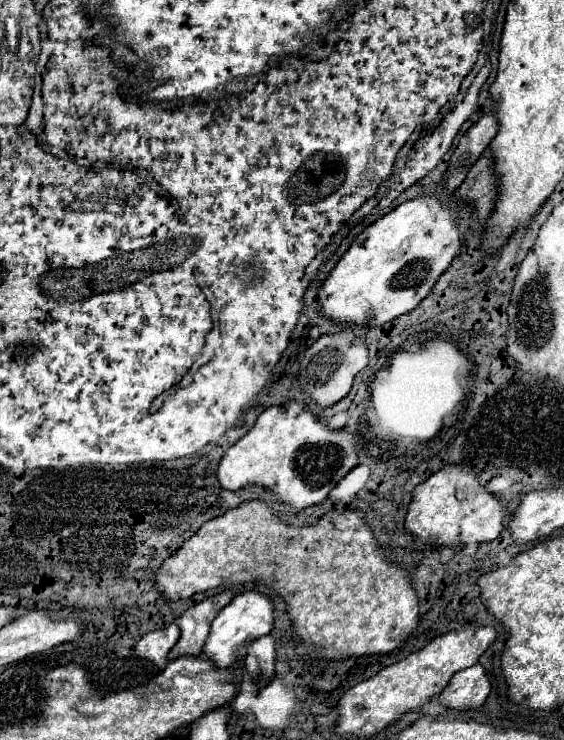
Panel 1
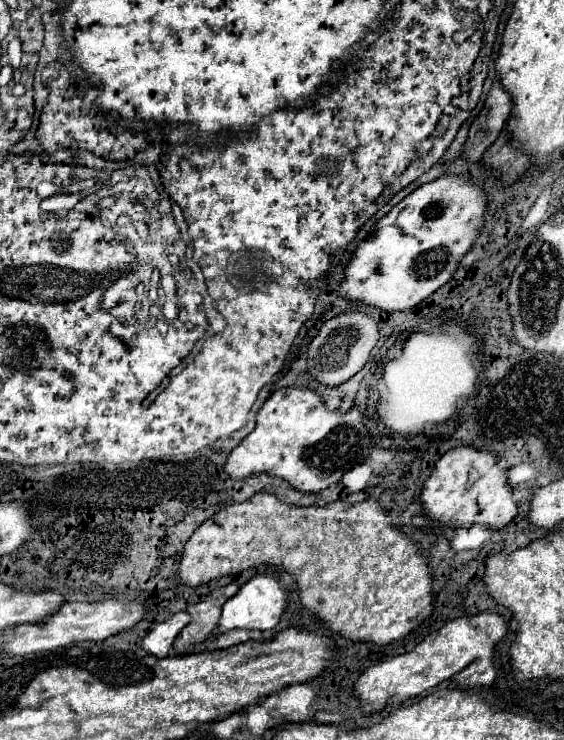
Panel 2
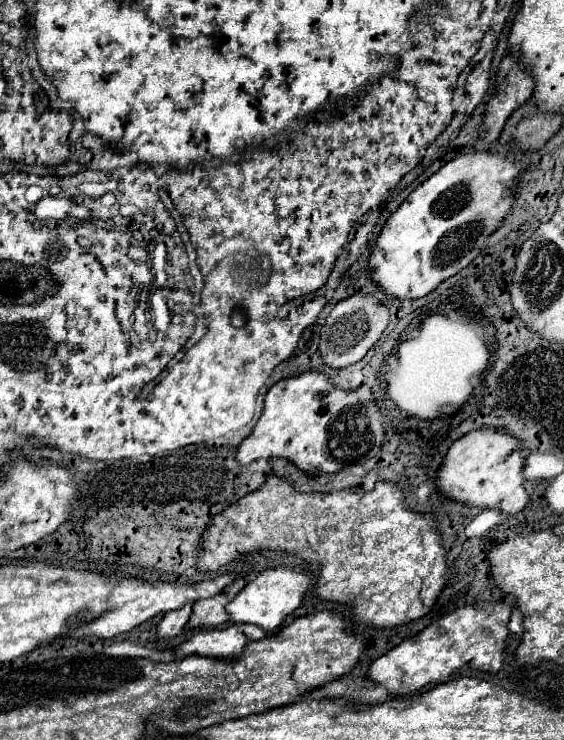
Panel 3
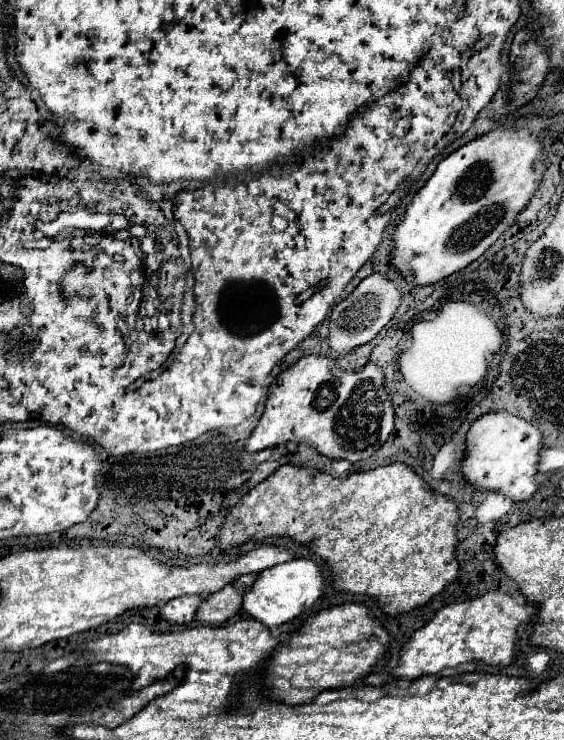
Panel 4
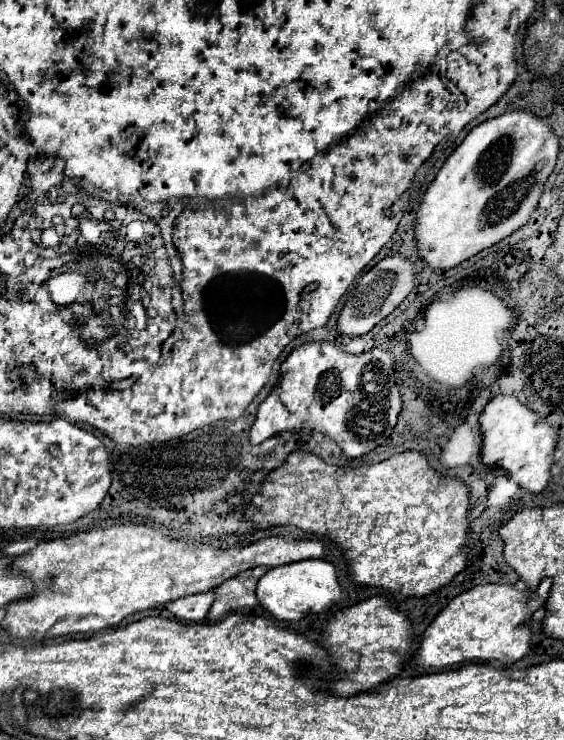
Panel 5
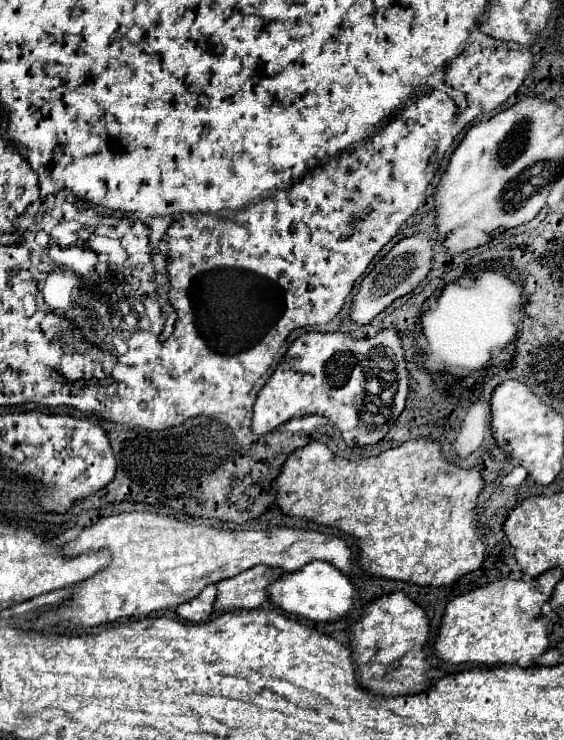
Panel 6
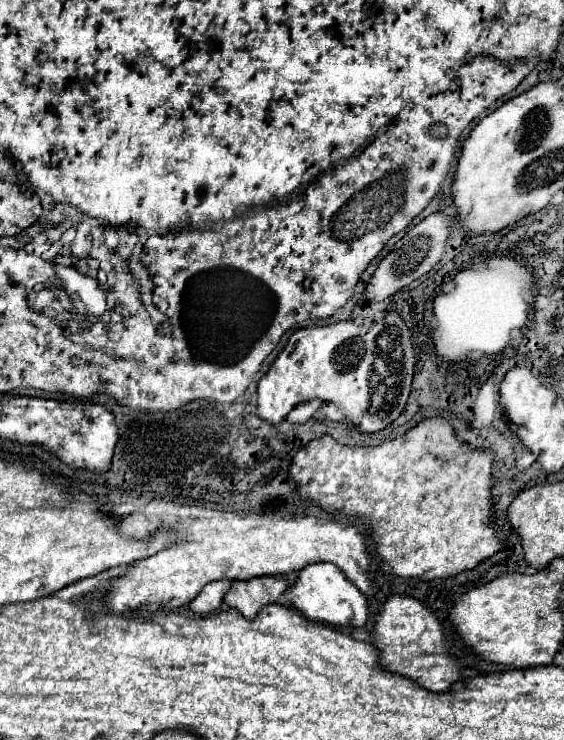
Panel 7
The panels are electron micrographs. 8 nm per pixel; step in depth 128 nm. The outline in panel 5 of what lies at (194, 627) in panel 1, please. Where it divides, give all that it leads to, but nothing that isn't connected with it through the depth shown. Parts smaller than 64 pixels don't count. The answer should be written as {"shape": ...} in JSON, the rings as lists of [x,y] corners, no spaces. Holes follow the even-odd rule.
{"shape":[[[258,566],[258,568],[252,568],[252,570],[240,572],[238,576],[222,582],[214,590],[214,604],[212,604],[210,612],[206,614],[206,618],[210,622],[216,622],[222,616],[226,616],[228,612],[234,612],[234,610],[240,610],[240,608],[254,608],[258,604],[256,584],[266,570],[268,568]]]}

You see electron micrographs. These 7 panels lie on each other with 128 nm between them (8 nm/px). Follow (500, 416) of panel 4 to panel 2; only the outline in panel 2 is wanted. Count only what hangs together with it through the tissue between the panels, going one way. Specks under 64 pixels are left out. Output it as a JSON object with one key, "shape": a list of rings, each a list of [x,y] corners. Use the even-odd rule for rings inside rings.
{"shape":[[[470,446],[448,450],[436,462],[430,478],[424,482],[420,502],[430,520],[450,528],[470,528],[480,524],[500,530],[518,512],[518,506],[512,500],[512,488],[506,482],[506,470],[498,468],[498,458]]]}

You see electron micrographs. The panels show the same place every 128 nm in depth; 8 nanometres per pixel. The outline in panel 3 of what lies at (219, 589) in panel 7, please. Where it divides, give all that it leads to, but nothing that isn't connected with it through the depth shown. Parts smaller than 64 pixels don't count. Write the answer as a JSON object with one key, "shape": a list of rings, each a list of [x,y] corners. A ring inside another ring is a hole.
{"shape":[[[186,604],[180,610],[166,612],[166,616],[162,618],[162,622],[158,624],[156,636],[160,640],[172,640],[172,638],[176,638],[182,632],[182,628],[186,626],[186,622],[190,620],[190,614],[192,614],[192,604]]]}

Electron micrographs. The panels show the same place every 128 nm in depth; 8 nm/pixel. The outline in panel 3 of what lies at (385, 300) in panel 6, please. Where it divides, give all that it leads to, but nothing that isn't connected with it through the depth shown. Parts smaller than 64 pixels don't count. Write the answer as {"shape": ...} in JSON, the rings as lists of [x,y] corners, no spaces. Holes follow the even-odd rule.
{"shape":[[[354,294],[348,300],[338,302],[320,330],[318,350],[324,364],[330,368],[346,368],[360,362],[366,352],[380,340],[384,328],[388,326],[388,318],[390,310],[366,294]]]}

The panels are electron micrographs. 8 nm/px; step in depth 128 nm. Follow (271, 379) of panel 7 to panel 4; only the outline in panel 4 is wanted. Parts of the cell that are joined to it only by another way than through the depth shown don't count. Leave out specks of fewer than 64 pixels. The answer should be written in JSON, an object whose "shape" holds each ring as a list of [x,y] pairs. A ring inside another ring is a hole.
{"shape":[[[304,356],[270,384],[266,410],[252,436],[244,442],[244,450],[252,454],[296,442],[314,448],[326,458],[358,462],[370,458],[386,442],[392,428],[394,410],[384,374],[376,364],[366,364],[360,372],[348,374],[340,370],[336,360]]]}

